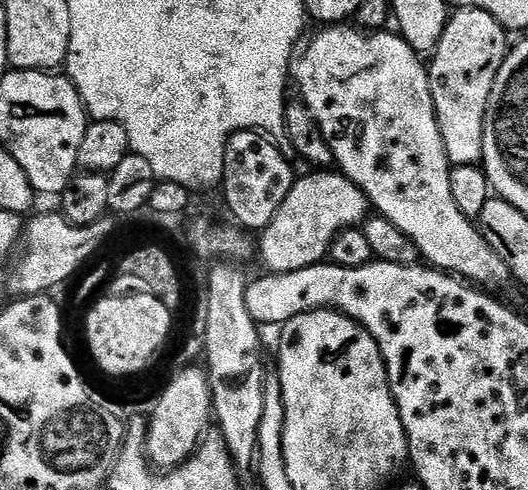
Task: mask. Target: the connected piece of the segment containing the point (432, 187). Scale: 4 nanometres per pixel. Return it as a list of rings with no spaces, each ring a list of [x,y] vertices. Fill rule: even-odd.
[[[328,25],[320,29],[312,44],[304,52],[301,50],[295,60],[295,90],[296,87],[300,90],[299,98],[318,121],[328,148],[332,150],[335,166],[347,179],[354,181],[358,189],[362,189],[369,204],[375,210],[377,207],[383,218],[394,221],[394,225],[418,245],[421,256],[433,268],[476,285],[486,283],[500,287],[512,279],[512,271],[488,244],[483,230],[473,220],[467,219],[462,209],[458,209],[458,201],[454,201],[450,189],[452,167],[444,134],[440,132],[425,60],[417,55],[403,35],[391,35],[389,31],[365,33],[352,25]]]

